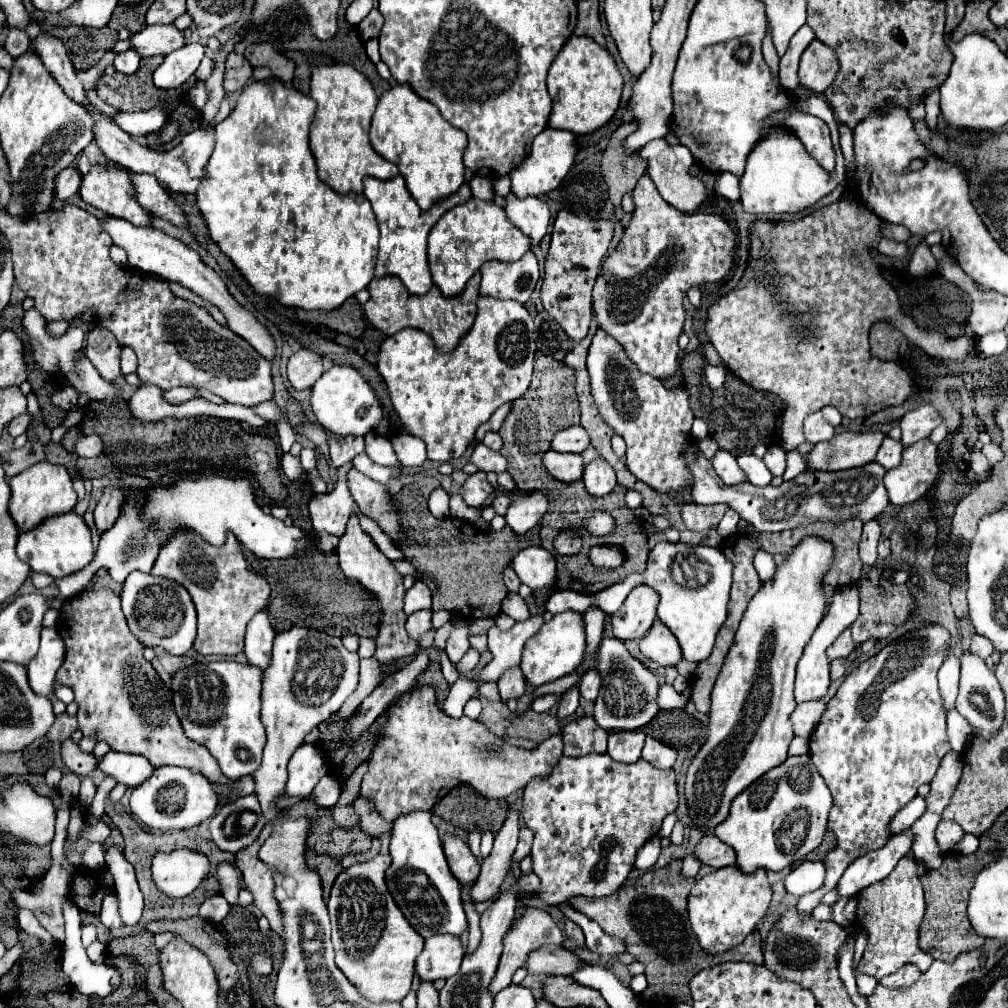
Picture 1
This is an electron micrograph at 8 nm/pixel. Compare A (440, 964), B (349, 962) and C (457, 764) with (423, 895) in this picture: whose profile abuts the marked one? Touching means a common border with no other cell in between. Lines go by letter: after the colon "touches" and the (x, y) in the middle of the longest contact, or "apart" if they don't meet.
A: touches (443, 933)
B: touches (396, 903)
C: touches (411, 811)

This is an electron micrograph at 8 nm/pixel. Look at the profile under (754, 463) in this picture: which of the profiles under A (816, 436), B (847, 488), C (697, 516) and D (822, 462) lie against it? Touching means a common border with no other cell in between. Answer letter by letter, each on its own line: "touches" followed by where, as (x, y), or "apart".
A: apart
B: touches (756, 485)
C: apart
D: apart

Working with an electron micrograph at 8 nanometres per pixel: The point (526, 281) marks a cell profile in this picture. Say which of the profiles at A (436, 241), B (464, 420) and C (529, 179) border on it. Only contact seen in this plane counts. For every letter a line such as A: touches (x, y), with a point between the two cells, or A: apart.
A: touches (503, 260)
B: touches (501, 298)
C: apart

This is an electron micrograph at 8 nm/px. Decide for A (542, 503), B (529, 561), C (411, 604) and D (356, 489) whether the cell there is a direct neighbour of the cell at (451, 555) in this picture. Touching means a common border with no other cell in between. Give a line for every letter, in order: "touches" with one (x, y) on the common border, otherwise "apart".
A: touches (516, 531)
B: touches (525, 547)
C: touches (429, 591)
D: touches (398, 519)

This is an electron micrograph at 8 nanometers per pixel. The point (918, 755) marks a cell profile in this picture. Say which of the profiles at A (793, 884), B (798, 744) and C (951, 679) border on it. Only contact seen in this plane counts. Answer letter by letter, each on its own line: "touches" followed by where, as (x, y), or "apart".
A: touches (822, 883)
B: touches (809, 745)
C: touches (938, 685)

